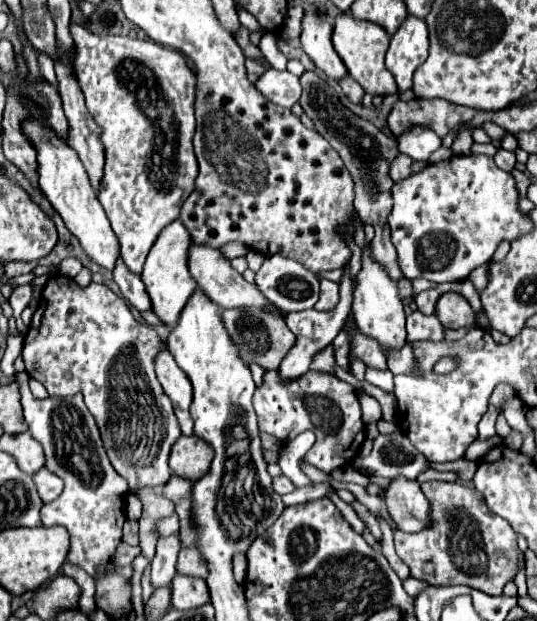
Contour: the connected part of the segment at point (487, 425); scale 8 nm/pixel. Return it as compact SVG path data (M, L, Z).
M489 405L487 413L485 413L483 419L479 421L479 435L477 435L479 441L489 439L489 437L495 435L495 421L497 421L497 417L499 417L499 409L497 409L495 405Z

